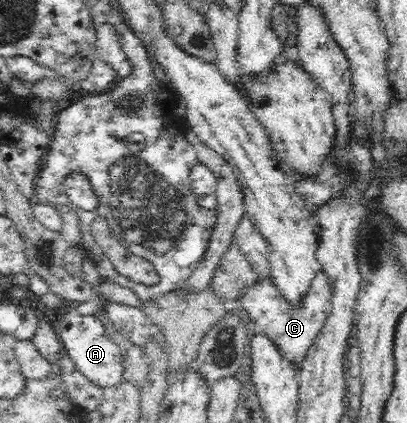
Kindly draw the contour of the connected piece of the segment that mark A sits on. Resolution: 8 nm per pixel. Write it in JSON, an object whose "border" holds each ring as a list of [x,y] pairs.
{"border":[[[69,310],[58,321],[53,321],[60,339],[63,341],[66,353],[74,361],[76,368],[96,385],[104,388],[118,385],[122,382],[123,352],[115,341],[106,335],[102,322],[95,315],[80,315],[76,310]]]}

